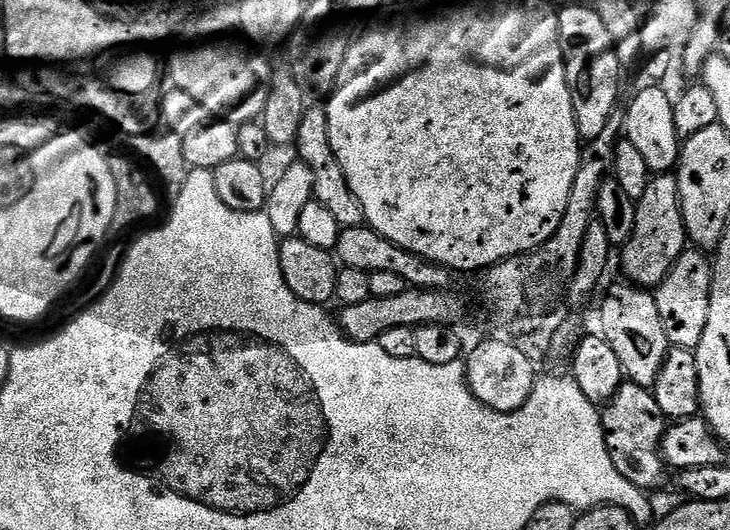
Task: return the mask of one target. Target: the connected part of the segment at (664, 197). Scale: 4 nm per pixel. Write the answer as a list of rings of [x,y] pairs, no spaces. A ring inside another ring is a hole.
[[[657,175],[637,203],[634,234],[621,251],[624,253],[620,256],[620,264],[628,275],[625,277],[645,290],[655,289],[668,277],[668,271],[685,250],[686,233],[680,209],[678,182],[675,175]]]

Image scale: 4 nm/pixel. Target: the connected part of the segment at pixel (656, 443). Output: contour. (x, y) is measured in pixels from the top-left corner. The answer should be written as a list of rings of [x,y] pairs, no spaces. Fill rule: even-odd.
[[[625,382],[616,391],[614,398],[608,401],[602,415],[606,446],[610,450],[610,458],[614,462],[614,466],[618,466],[618,474],[622,474],[622,478],[634,482],[634,486],[645,490],[653,490],[652,488],[658,487],[664,480],[664,472],[666,473],[666,465],[662,455],[666,418],[662,414],[662,410],[658,410],[658,402],[653,398],[651,391],[637,384]]]

